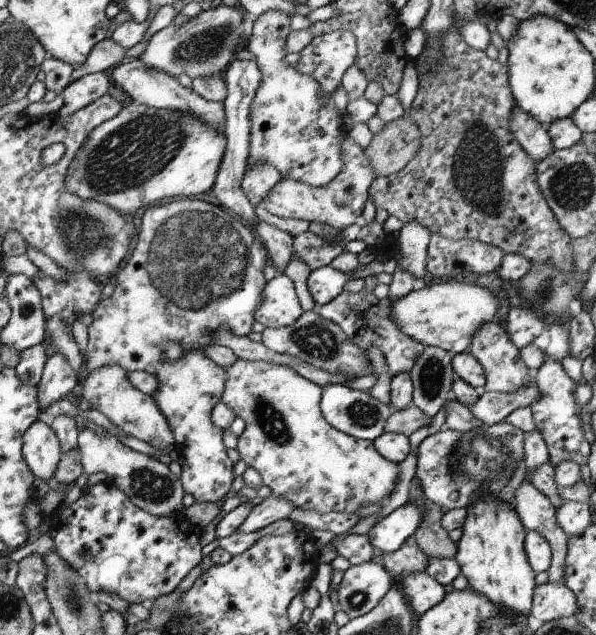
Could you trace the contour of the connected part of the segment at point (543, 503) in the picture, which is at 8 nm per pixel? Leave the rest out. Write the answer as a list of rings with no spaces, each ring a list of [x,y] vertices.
[[[522,481],[516,489],[514,510],[528,531],[536,531],[550,543],[552,558],[548,571],[549,582],[564,583],[564,567],[568,557],[568,536],[558,524],[556,510],[548,497],[543,495],[531,481]]]

